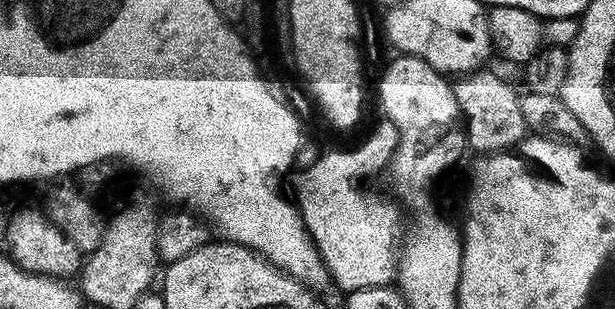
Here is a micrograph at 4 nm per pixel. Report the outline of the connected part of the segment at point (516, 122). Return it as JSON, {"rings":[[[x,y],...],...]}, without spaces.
{"rings":[[[481,69],[470,75],[459,76],[452,83],[452,96],[456,98],[464,120],[467,146],[483,153],[508,153],[525,142],[529,130],[522,117],[518,91],[502,76],[488,70]]]}

